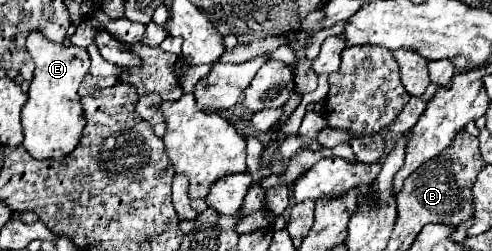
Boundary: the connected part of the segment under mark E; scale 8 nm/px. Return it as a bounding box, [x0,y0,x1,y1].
[21,32,89,160]

